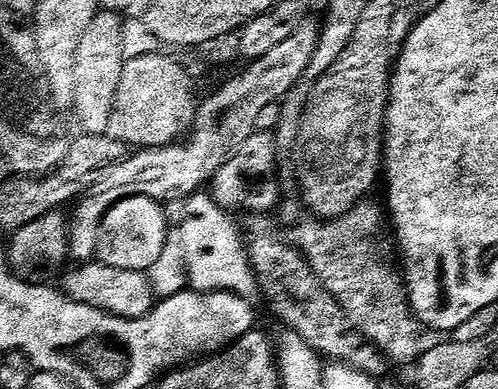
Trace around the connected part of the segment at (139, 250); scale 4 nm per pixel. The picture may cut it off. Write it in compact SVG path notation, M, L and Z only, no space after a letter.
M129 195L117 201L100 222L95 258L114 269L148 273L161 256L170 230L170 223L164 220L164 211L160 207L163 206L157 200L145 195Z

